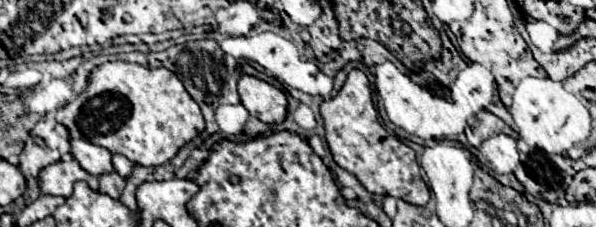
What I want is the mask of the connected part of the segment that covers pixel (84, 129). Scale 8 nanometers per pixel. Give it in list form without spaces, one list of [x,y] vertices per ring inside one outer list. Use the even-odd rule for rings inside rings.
[[[108,61],[94,67],[88,87],[74,101],[60,107],[56,119],[70,135],[84,137],[144,167],[164,165],[184,143],[204,129],[204,117],[196,101],[186,93],[174,73],[124,61]]]

